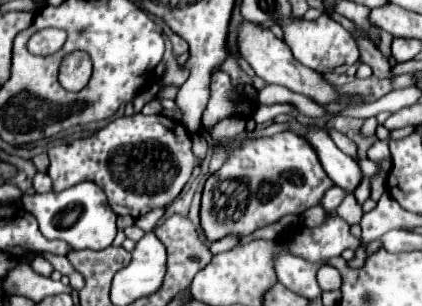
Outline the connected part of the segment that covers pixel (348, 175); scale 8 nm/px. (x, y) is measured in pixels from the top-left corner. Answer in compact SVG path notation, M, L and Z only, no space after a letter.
M311 125L303 133L303 139L307 139L311 143L311 147L317 151L319 161L321 161L325 173L333 179L333 183L347 189L349 193L359 185L359 181L361 181L359 165L333 143L333 139L329 137L327 131Z

